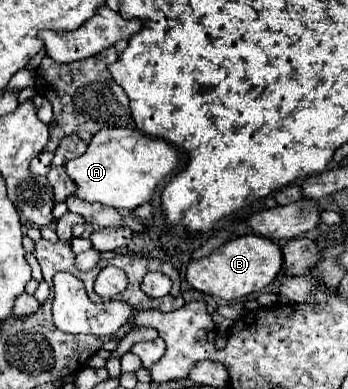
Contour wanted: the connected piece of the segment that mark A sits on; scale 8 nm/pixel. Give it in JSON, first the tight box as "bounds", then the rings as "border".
{"bounds":[65,127,177,211],"border":[[[105,127],[91,139],[81,157],[65,163],[65,171],[75,181],[79,199],[131,211],[151,199],[155,187],[175,169],[177,161],[177,151],[167,141],[145,137],[127,127]]]}

